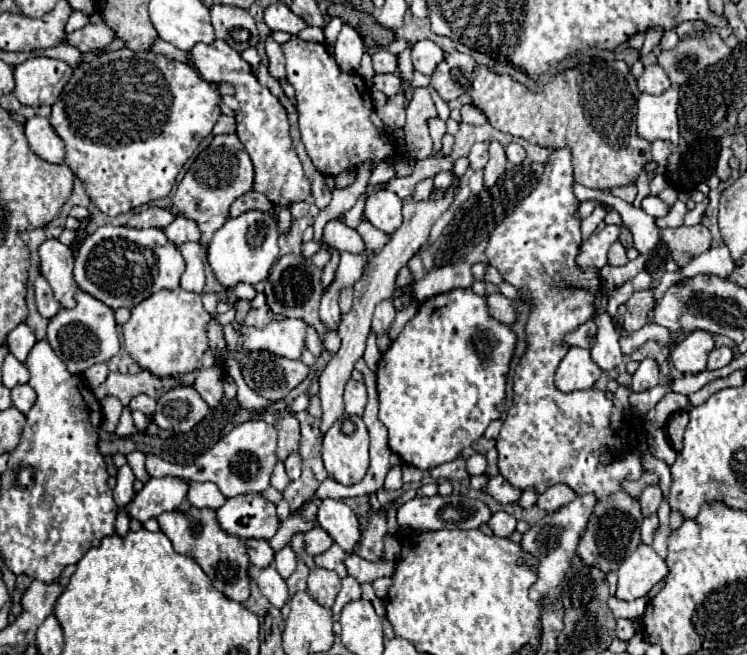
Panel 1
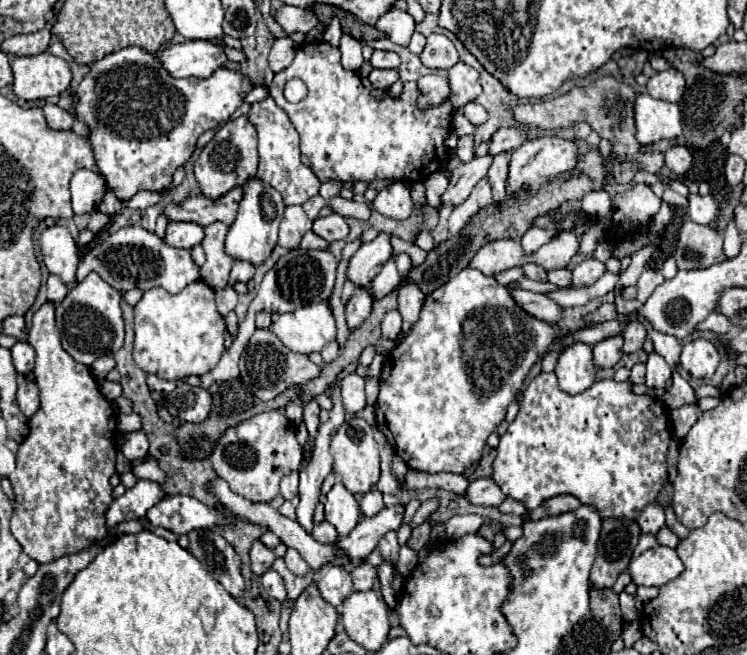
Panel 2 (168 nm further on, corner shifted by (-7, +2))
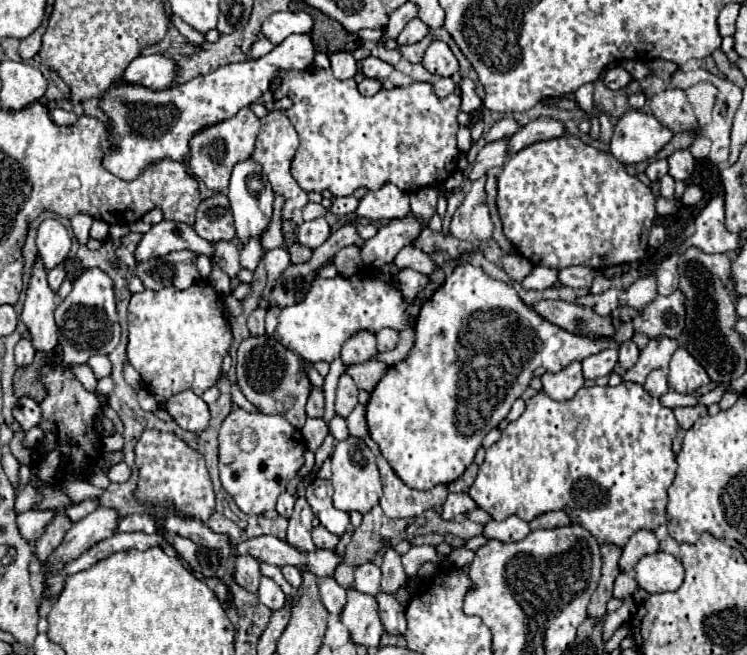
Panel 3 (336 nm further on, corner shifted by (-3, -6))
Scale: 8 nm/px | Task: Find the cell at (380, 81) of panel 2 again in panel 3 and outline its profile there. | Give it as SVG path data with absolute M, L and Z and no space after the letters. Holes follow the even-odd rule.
M364 78L360 84L358 84L358 90L360 94L364 96L374 96L382 90L382 82L380 80L372 80L372 78Z

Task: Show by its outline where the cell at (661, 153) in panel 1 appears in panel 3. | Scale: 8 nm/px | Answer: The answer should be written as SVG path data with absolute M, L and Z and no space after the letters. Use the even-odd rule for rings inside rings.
M676 150L672 156L668 156L668 166L670 166L668 174L676 182L686 180L694 170L694 156L690 154L690 150Z

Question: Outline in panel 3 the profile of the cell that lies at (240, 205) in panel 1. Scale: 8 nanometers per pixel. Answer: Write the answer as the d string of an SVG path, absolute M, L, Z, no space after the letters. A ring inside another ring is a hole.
M214 194L212 198L202 200L196 210L196 222L192 228L200 238L208 242L232 240L234 224L232 224L232 210L228 204L228 196Z

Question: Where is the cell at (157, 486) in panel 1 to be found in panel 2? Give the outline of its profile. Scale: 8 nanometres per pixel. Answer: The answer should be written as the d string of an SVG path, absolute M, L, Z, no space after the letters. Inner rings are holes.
M138 480L120 498L112 500L112 504L108 506L108 512L104 512L104 520L112 530L120 522L144 518L148 508L158 504L162 498L164 498L164 492L160 490L158 482Z

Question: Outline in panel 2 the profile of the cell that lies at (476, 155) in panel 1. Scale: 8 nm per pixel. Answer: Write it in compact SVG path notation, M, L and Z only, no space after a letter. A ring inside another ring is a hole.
M512 126L512 128L500 128L492 136L492 140L490 140L488 154L496 156L496 154L502 154L502 152L512 152L518 146L522 146L526 140L528 140L528 136L520 128L516 128L516 126Z

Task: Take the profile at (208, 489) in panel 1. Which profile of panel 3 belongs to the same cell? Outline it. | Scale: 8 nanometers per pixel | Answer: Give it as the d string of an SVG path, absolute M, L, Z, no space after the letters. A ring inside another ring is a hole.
M120 462L108 470L110 482L126 482L126 480L130 480L130 476L132 476L132 470L128 468L126 462Z

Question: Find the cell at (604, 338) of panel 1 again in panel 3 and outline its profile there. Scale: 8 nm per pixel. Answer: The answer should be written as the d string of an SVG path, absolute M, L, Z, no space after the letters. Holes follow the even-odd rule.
M608 348L604 352L598 352L594 356L588 356L582 360L582 368L584 368L584 378L600 378L600 376L608 376L614 366L618 362L618 350Z

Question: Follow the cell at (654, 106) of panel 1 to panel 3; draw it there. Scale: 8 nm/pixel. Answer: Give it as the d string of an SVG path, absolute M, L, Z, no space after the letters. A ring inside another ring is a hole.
M628 110L614 126L610 150L624 164L638 164L660 152L674 132L660 124L652 114Z

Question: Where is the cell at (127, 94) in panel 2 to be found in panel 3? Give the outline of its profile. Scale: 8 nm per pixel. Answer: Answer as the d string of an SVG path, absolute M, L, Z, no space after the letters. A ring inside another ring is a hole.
M292 34L278 44L268 56L226 64L210 74L196 76L176 88L150 90L140 84L116 80L102 96L100 110L106 114L110 150L102 166L122 180L136 180L148 166L168 158L182 162L190 152L190 138L204 128L232 118L240 108L250 106L270 88L276 70L308 68L314 62L314 44L310 34Z

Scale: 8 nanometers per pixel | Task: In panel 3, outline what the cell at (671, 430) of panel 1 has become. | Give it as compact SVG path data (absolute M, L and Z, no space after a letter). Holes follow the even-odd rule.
M706 406L674 408L674 416L676 416L676 420L678 420L678 424L680 424L680 428L682 428L682 430L688 430L688 428L692 428L692 424L694 424L698 418L706 416L706 414L708 414L708 412L706 412Z

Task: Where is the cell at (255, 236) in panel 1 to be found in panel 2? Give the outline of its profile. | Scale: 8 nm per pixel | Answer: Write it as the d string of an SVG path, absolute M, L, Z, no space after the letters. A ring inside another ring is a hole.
M260 178L248 180L242 186L242 190L244 190L244 198L238 204L236 220L230 226L228 236L226 236L226 252L236 260L248 260L254 266L260 266L276 246L278 226L280 226L286 206L282 202L280 192L276 192L270 184L264 184L264 180Z

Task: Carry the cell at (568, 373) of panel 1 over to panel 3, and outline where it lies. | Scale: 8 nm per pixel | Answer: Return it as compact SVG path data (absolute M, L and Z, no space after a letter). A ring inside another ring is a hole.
M572 362L570 366L566 366L564 370L552 374L546 372L542 376L542 384L544 384L544 392L552 398L552 400L570 400L582 386L584 386L584 376L582 376L582 364L580 362Z

